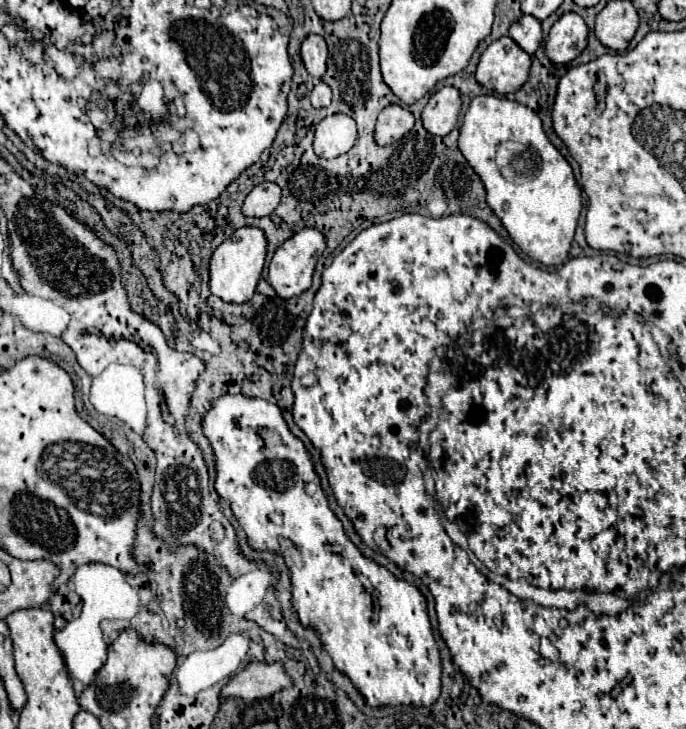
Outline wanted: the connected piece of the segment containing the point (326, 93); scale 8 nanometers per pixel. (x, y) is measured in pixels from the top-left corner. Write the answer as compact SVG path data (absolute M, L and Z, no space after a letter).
M318 82L310 94L312 98L312 106L314 108L326 108L330 104L330 98L332 98L332 90L324 84L324 82Z

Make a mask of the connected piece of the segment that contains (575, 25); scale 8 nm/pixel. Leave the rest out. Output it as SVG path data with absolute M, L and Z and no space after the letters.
M566 12L552 26L544 50L552 64L568 64L574 58L578 58L586 46L588 46L588 26L578 14Z

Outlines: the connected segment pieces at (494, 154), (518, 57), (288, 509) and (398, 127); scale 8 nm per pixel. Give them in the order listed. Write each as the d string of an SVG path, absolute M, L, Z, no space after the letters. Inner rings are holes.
M476 96L464 114L458 138L460 152L486 186L486 202L502 220L510 238L534 260L546 266L558 266L568 258L576 222L582 210L582 196L574 172L566 158L552 146L542 130L542 122L530 108L502 96Z
M510 38L494 40L480 56L476 80L498 94L512 94L526 84L530 56Z
M226 392L226 394L222 394L220 398L212 400L212 406L204 412L202 430L204 430L204 436L208 438L208 442L210 442L212 450L214 450L214 464L216 464L216 482L214 482L214 488L216 488L218 496L224 498L224 500L230 504L230 508L232 508L232 512L234 512L234 516L236 516L236 520L238 520L238 524L240 524L240 526L244 528L244 532L246 532L246 538L248 538L248 544L250 544L252 550L268 550L268 552L272 552L272 554L278 552L278 554L284 558L284 562L286 562L286 566L288 566L288 570L290 570L292 606L294 606L294 610L296 610L296 616L298 616L298 620L300 620L302 626L312 628L314 632L320 634L320 644L322 644L322 648L332 656L334 668L336 668L338 672L342 672L344 676L350 678L350 682L358 688L358 692L362 694L362 698L366 700L366 704L372 706L372 708L380 708L380 706L398 706L398 704L406 704L406 706L410 704L410 706L418 706L418 708L420 708L420 706L432 706L432 704L438 700L438 696L440 696L440 672L442 672L442 666L440 666L440 652L438 652L438 646L436 646L436 640L434 640L434 636L432 636L430 622L428 622L428 612L426 612L426 600L424 600L424 596L422 596L412 584L394 578L384 566L374 564L372 560L364 558L364 556L360 554L360 550L350 542L350 538L348 538L346 532L344 532L342 522L340 522L340 520L336 518L336 514L328 508L328 500L326 500L324 490L320 488L320 478L318 478L318 474L316 474L314 468L312 468L312 458L310 458L310 454L306 452L302 440L296 438L296 436L288 430L284 418L282 418L280 408L278 408L276 404L270 404L270 402L262 400L262 398L248 398L248 396L244 396L244 394L228 394L228 392ZM270 514L280 514L280 516L282 516L282 524L274 524L274 522L270 520ZM366 586L372 586L374 598L372 598L372 594L368 592Z
M388 106L380 112L378 120L376 120L376 144L378 146L390 146L392 142L398 142L404 138L404 134L408 134L414 126L414 116L408 108L404 106Z

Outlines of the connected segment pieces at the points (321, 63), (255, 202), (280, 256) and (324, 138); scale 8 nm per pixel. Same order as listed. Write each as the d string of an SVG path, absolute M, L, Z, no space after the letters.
M316 34L308 36L302 42L300 54L302 54L302 60L304 60L308 74L314 78L322 78L326 72L326 60L328 60L328 46L326 46L324 38L316 36Z
M264 182L264 184L258 184L246 198L244 198L244 204L242 204L242 214L244 216L256 216L256 218L262 218L262 216L268 216L276 210L276 206L280 204L280 196L282 196L282 190L272 184L272 182Z
M304 228L298 234L294 234L290 240L286 240L274 254L272 262L270 262L270 274L268 274L268 282L270 286L276 290L276 294L280 298L292 298L302 294L304 290L310 288L312 284L312 272L316 268L318 258L322 256L326 248L326 240L324 234L318 232L316 228Z
M346 114L326 116L314 132L314 152L332 160L346 154L356 142L356 122Z

